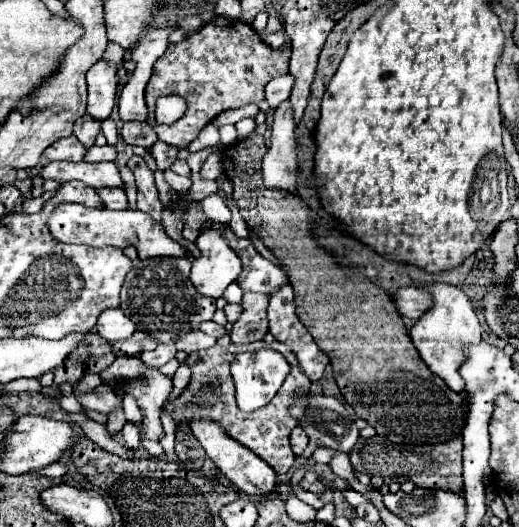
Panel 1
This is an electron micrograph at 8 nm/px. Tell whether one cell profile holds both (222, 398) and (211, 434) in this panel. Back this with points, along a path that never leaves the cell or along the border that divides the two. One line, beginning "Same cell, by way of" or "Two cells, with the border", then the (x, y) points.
Two cells, with the border (198, 444), (196, 437), (191, 431), (191, 423), (195, 419), (208, 419), (217, 422), (230, 438), (239, 442), (242, 446), (246, 446), (248, 450)

